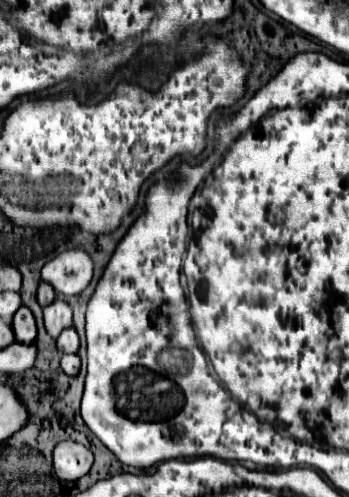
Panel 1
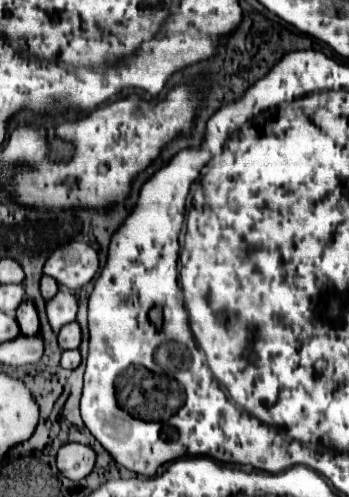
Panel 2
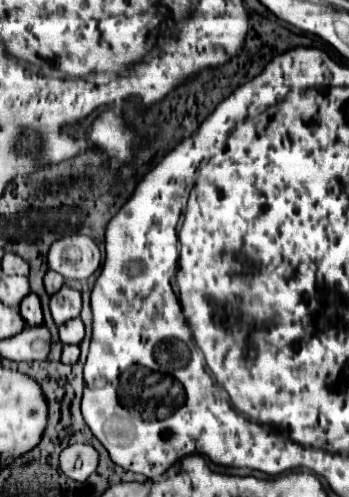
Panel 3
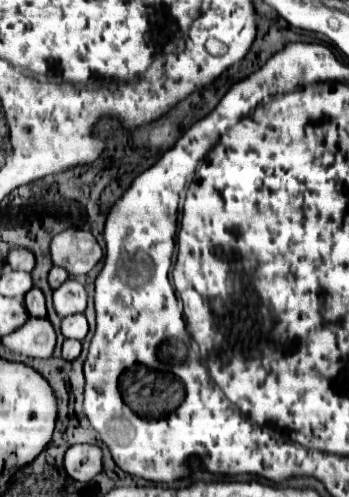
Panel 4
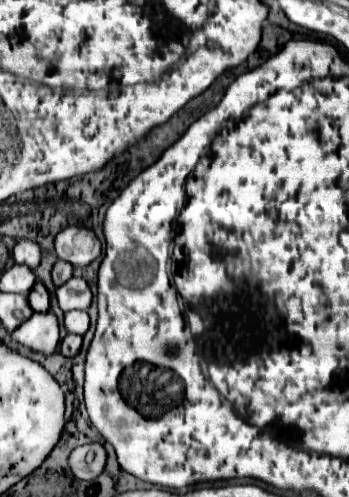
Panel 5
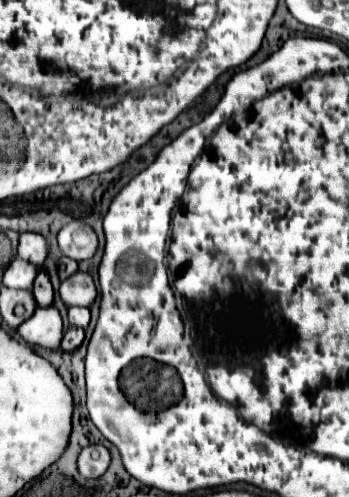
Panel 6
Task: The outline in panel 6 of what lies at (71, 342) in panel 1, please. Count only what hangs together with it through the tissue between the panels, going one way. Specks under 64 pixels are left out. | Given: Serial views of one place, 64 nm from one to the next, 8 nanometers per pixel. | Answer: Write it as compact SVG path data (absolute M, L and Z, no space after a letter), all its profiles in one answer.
M74 306L68 310L68 322L70 326L78 326L78 328L86 328L90 322L90 308L84 306Z

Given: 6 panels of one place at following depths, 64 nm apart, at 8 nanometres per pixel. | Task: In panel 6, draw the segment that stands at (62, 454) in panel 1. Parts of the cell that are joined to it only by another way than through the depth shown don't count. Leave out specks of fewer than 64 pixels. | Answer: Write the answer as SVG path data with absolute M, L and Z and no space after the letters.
M92 444L82 448L80 456L78 456L78 470L84 478L100 478L110 466L110 452L100 446L100 444Z

